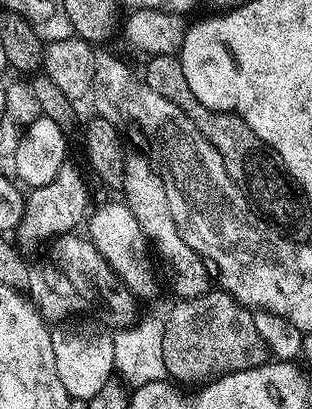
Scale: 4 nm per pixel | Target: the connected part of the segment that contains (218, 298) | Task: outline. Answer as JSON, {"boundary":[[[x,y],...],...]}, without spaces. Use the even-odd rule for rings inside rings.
{"boundary":[[[216,288],[194,299],[177,301],[178,303],[164,318],[163,324],[163,357],[167,375],[184,386],[201,386],[218,380],[228,373],[238,373],[265,363],[269,357],[266,343],[261,338],[251,309],[243,306],[234,296],[228,295],[225,289]]]}

